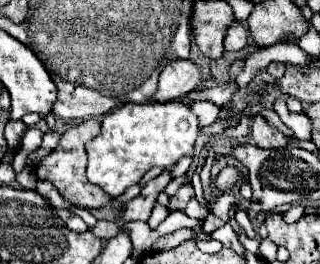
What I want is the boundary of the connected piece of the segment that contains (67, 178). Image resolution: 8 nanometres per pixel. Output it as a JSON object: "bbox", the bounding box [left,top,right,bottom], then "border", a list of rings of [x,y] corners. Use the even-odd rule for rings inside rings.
{"bbox":[36,120,110,210],"border":[[[84,120],[78,126],[68,128],[62,136],[60,142],[56,146],[56,150],[52,150],[38,166],[36,166],[36,176],[50,180],[56,184],[58,192],[62,194],[64,200],[68,200],[72,206],[78,208],[86,208],[86,210],[94,210],[94,208],[102,208],[110,202],[110,196],[104,194],[98,186],[92,186],[86,178],[86,150],[84,144],[88,140],[92,140],[94,136],[100,134],[100,122],[98,120]]]}

